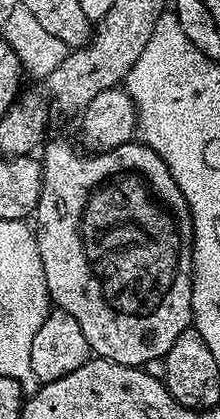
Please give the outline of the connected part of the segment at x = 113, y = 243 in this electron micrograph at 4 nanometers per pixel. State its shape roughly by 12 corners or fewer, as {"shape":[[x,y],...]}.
{"shape":[[130,141],[44,144],[50,300],[144,368],[193,322],[193,218]]}

